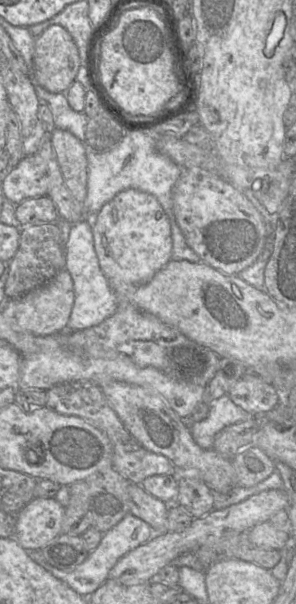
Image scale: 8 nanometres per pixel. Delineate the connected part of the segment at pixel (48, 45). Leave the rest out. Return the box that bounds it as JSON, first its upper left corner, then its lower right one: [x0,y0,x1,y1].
[34,25,80,93]

